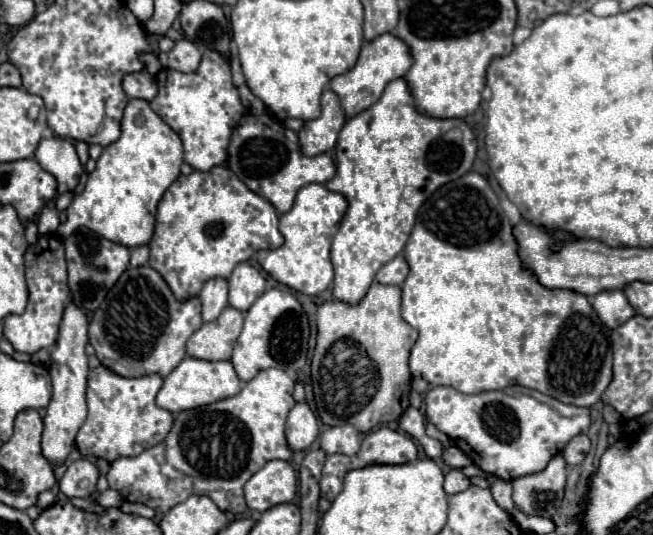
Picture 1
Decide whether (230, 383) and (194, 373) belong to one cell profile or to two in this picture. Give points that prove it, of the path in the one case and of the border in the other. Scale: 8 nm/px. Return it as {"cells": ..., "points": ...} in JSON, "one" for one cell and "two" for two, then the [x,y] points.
{"cells":"one","points":[[217,386],[192,379]]}

